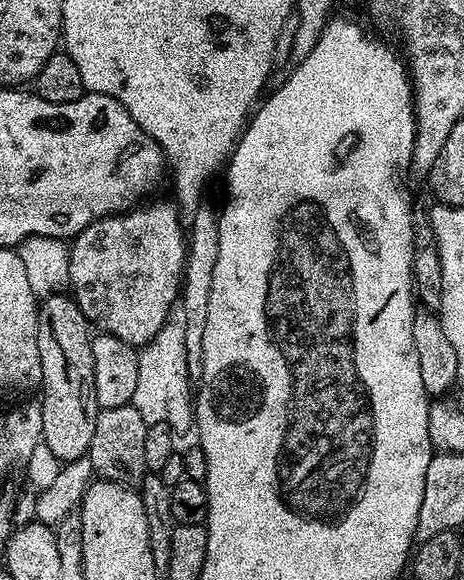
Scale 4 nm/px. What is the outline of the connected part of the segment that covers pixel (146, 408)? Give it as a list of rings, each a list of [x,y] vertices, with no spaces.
[[[181,315],[170,316],[168,321],[163,323],[163,327],[157,332],[154,337],[149,340],[146,345],[140,346],[139,352],[137,354],[137,362],[139,363],[139,383],[135,383],[135,395],[132,399],[132,404],[139,411],[139,415],[143,415],[146,425],[154,425],[155,423],[167,423],[167,427],[171,427],[171,431],[175,435],[181,435],[194,428],[195,425],[195,397],[191,392],[191,385],[189,389],[189,382],[191,382],[191,376],[188,369],[188,357],[187,357],[187,344],[184,338],[184,319]]]

